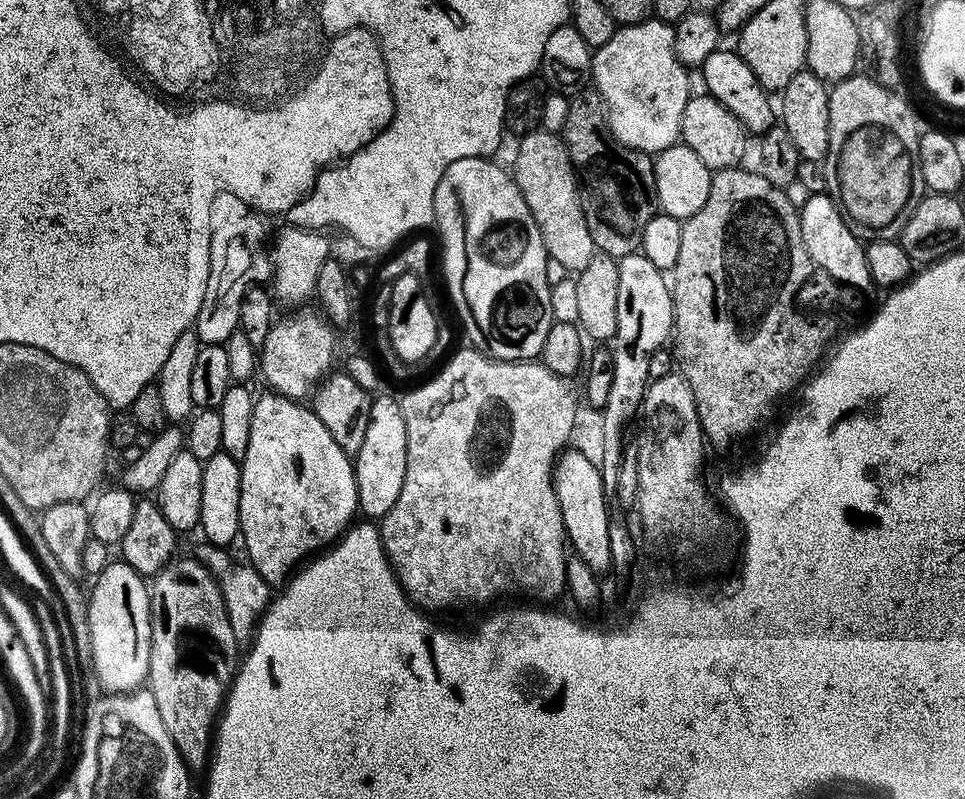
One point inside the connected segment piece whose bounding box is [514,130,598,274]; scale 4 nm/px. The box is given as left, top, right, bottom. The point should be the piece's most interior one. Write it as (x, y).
(544, 174)

